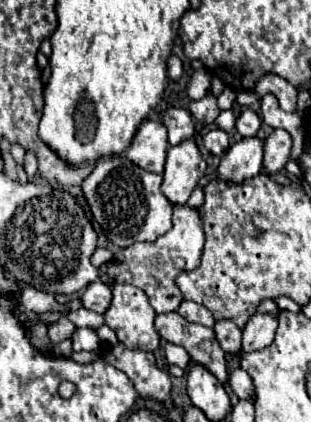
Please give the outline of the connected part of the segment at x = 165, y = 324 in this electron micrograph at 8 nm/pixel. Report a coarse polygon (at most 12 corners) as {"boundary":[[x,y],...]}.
{"boundary":[[177,312],[159,314],[155,330],[183,346],[191,360],[213,372],[233,404],[225,352],[213,328]]}

